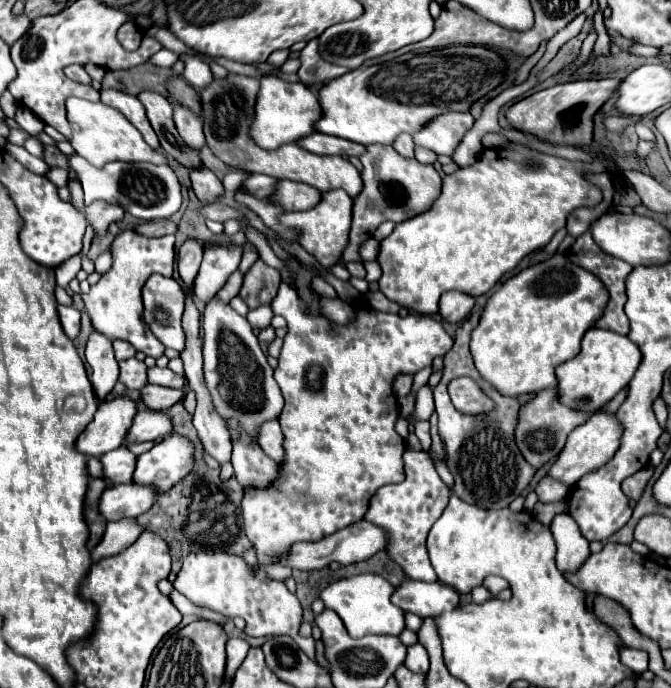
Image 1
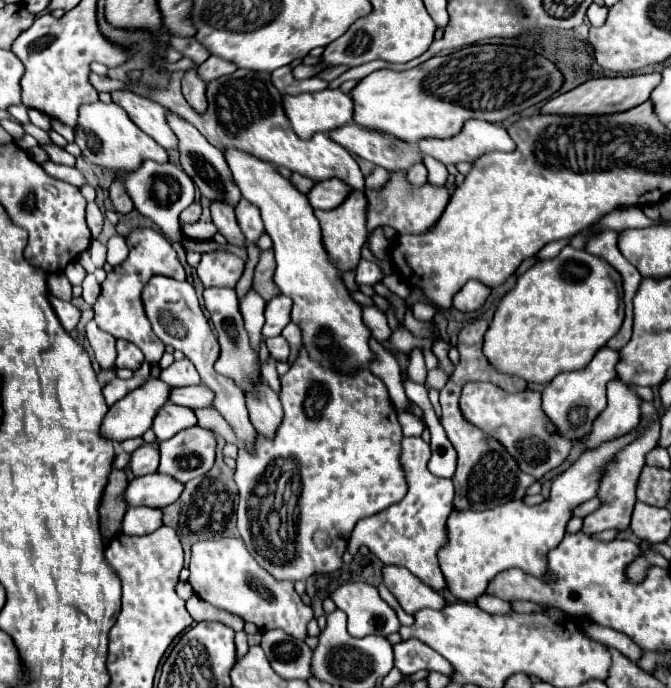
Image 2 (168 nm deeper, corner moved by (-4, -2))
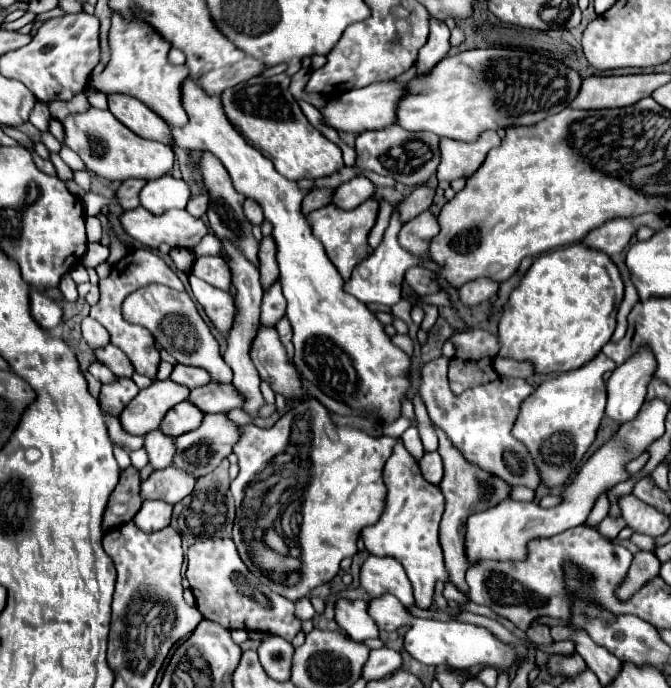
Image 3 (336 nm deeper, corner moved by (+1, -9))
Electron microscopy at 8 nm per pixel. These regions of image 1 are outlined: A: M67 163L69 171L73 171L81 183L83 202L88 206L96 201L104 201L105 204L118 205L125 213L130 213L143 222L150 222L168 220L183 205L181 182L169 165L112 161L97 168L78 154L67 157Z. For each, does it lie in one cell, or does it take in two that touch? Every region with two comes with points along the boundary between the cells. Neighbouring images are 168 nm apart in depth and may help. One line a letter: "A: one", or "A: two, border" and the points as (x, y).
A: one

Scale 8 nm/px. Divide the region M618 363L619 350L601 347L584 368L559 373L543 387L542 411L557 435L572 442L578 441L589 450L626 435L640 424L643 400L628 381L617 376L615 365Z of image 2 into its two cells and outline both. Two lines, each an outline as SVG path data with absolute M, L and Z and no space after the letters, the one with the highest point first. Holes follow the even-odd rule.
M601 347L590 363L575 371L559 373L543 387L542 411L561 438L575 442L592 432L593 423L607 407L607 383L617 377L615 365L619 363L619 350Z
M615 377L607 383L607 407L593 423L592 432L580 440L585 450L595 448L605 441L622 437L641 421L641 403L628 381Z

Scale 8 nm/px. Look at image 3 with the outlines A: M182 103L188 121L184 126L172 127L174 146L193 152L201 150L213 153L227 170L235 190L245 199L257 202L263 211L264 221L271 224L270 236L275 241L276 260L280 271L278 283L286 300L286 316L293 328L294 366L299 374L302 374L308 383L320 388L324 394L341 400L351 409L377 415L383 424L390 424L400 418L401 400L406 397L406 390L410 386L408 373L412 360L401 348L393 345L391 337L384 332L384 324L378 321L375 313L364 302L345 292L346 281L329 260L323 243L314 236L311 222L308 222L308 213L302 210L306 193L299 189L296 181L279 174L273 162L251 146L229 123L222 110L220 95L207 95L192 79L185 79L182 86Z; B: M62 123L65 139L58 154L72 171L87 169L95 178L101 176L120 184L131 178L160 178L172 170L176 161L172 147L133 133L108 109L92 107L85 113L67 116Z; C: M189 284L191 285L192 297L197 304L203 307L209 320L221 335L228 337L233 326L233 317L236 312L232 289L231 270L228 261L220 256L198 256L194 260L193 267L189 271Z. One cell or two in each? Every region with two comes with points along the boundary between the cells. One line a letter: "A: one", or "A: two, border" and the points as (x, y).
A: one
B: two, border (64, 145), (69, 147), (80, 158), (86, 168)
C: two, border (189, 274), (192, 273), (215, 287), (229, 291)

